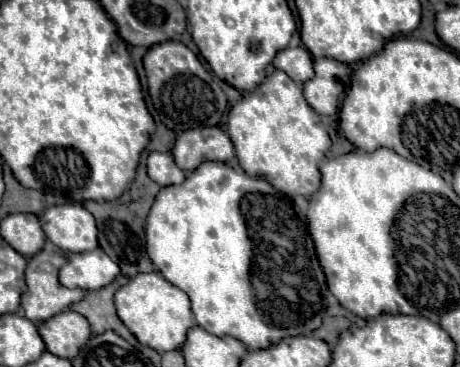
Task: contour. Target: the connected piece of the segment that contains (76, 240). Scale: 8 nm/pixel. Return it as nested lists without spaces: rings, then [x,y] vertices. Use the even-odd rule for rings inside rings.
[[[59,204],[39,216],[47,238],[63,252],[87,252],[99,246],[91,212],[81,204]]]

